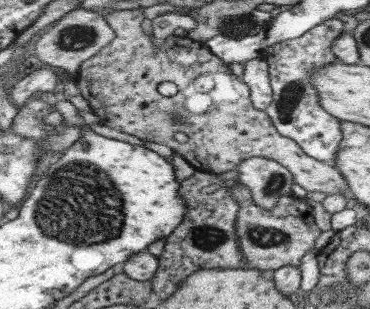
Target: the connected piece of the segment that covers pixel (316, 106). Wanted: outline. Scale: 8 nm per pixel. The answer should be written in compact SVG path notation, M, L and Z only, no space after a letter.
M331 17L314 29L291 40L281 41L262 52L261 58L269 64L274 100L267 113L282 135L300 143L304 151L313 158L328 164L336 162L344 140L342 120L333 116L323 105L319 89L313 83L313 74L325 66L336 64L338 57L333 53L333 42L343 34L345 22Z

